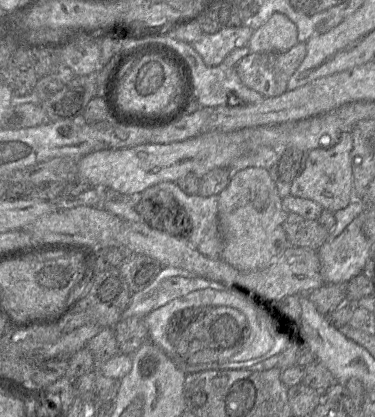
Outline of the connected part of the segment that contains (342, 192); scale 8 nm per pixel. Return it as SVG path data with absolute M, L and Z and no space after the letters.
M346 132L332 148L309 151L303 171L290 183L291 195L312 200L333 213L346 208L355 199L351 166L352 148L352 134Z

